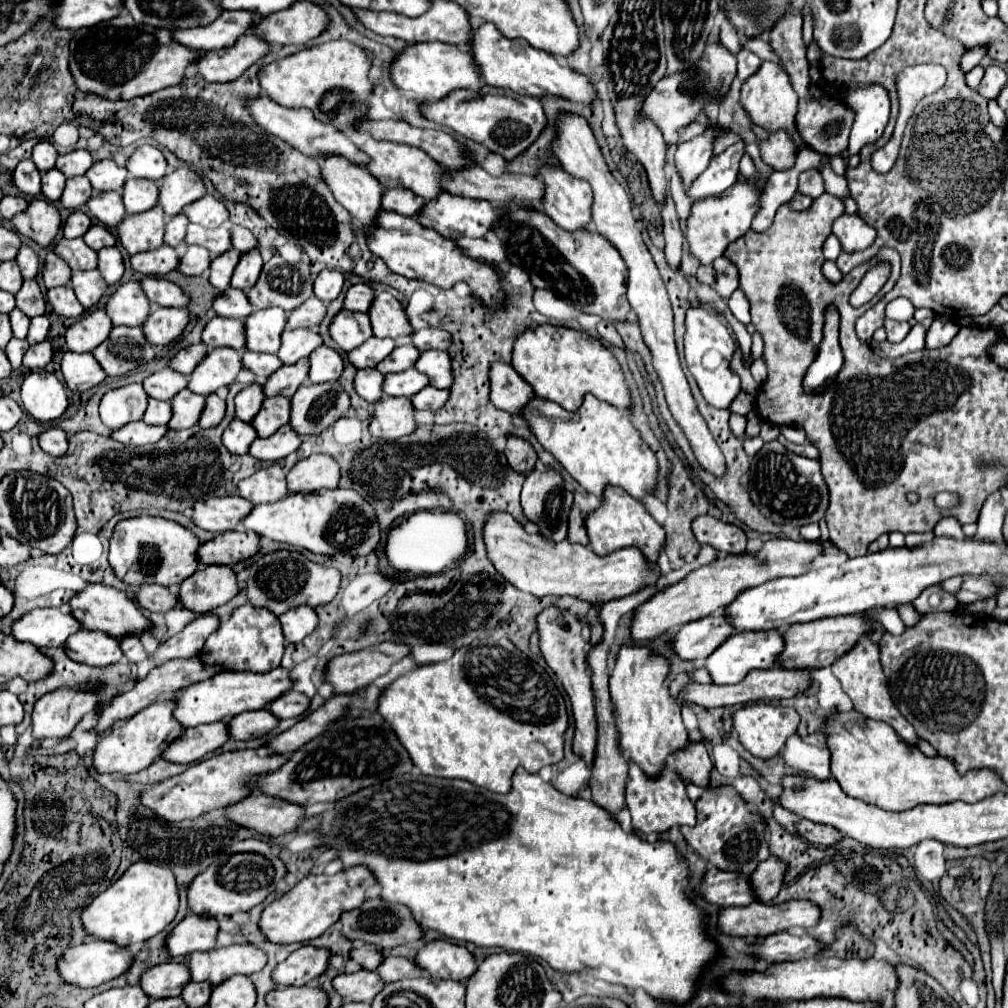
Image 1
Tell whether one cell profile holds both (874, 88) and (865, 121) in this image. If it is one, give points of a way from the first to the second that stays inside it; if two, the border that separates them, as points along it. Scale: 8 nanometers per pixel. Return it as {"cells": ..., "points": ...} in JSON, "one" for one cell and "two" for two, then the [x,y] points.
{"cells":"one","points":[[870,105]]}

